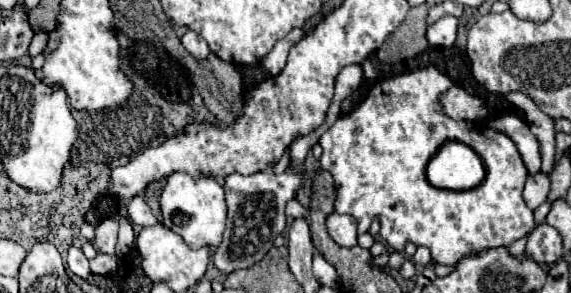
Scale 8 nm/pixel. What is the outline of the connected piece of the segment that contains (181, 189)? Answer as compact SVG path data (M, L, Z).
M173 172L167 178L167 186L161 194L161 212L163 224L175 234L179 234L193 250L199 250L203 246L219 246L219 240L223 238L225 230L227 206L223 186L213 176L189 176L187 172Z

